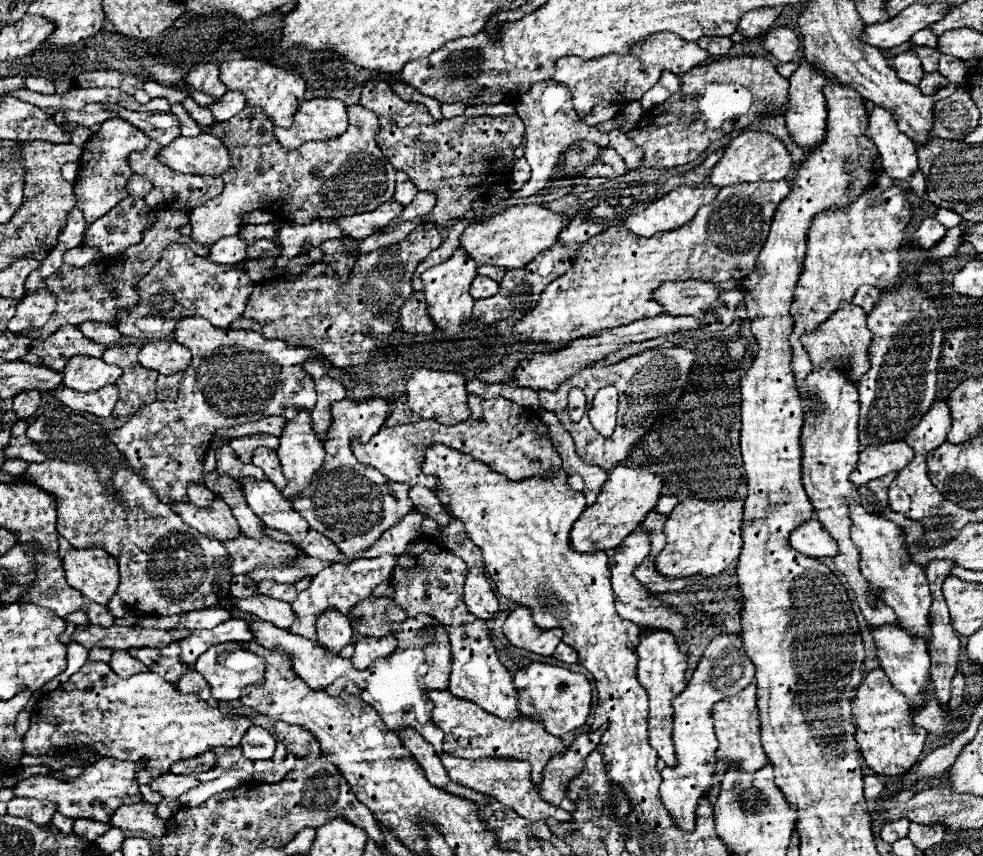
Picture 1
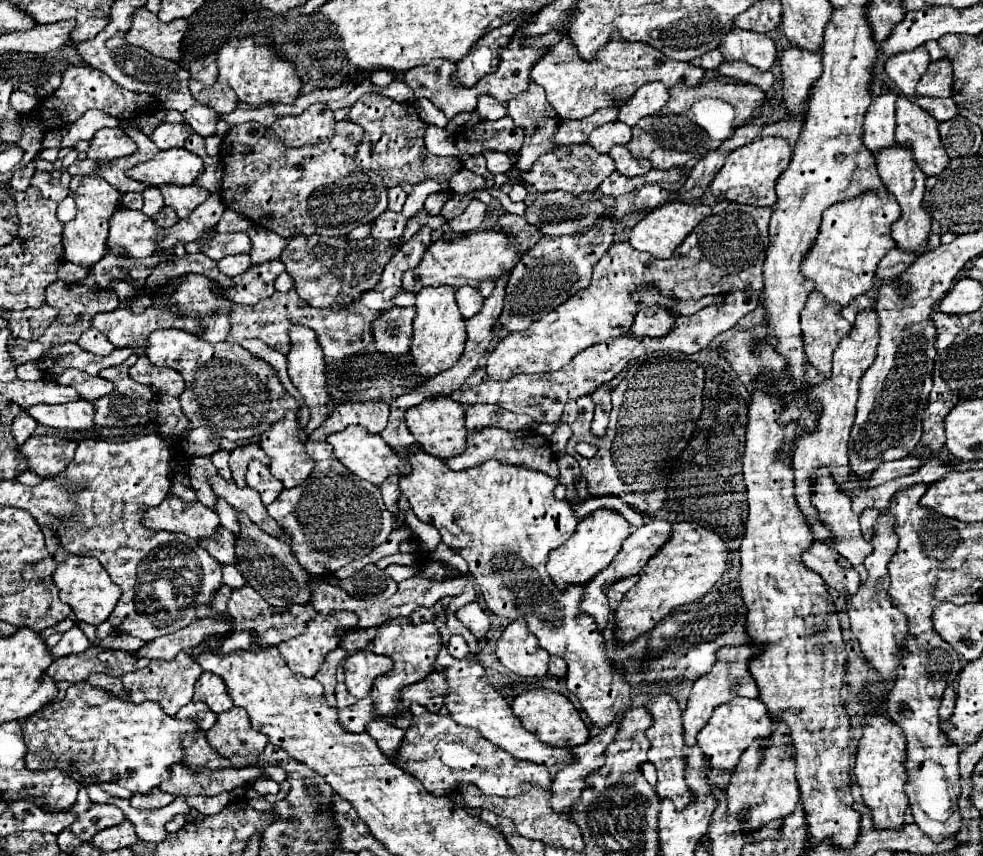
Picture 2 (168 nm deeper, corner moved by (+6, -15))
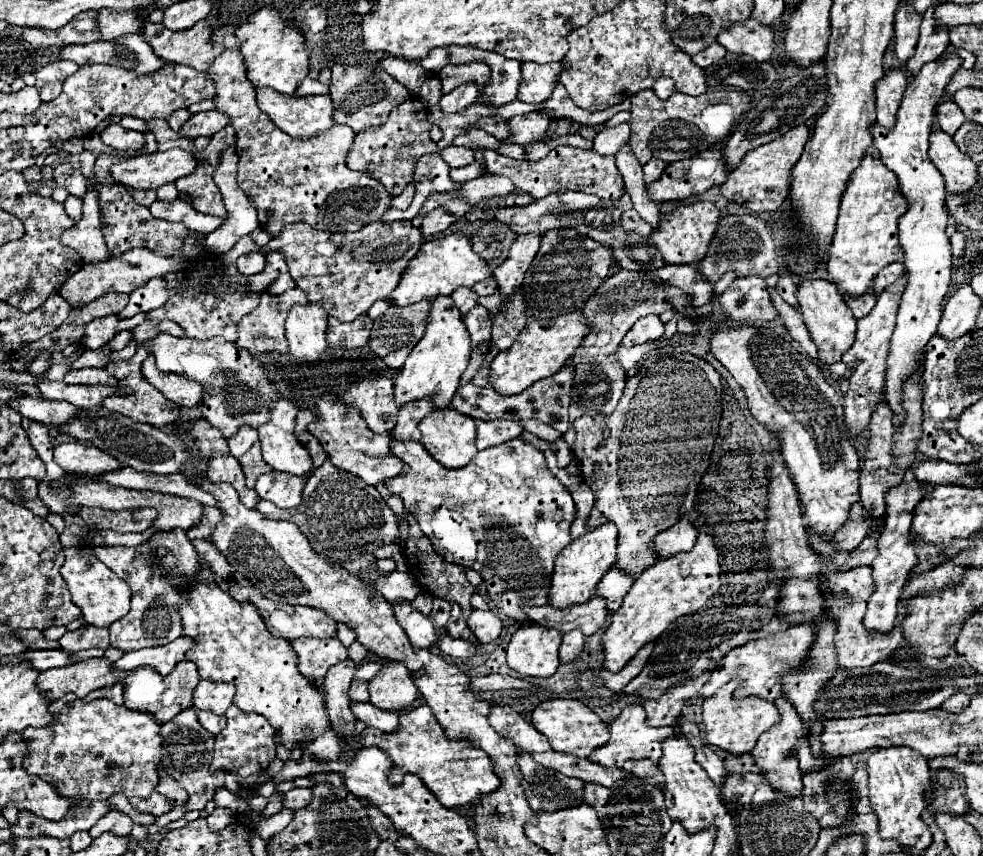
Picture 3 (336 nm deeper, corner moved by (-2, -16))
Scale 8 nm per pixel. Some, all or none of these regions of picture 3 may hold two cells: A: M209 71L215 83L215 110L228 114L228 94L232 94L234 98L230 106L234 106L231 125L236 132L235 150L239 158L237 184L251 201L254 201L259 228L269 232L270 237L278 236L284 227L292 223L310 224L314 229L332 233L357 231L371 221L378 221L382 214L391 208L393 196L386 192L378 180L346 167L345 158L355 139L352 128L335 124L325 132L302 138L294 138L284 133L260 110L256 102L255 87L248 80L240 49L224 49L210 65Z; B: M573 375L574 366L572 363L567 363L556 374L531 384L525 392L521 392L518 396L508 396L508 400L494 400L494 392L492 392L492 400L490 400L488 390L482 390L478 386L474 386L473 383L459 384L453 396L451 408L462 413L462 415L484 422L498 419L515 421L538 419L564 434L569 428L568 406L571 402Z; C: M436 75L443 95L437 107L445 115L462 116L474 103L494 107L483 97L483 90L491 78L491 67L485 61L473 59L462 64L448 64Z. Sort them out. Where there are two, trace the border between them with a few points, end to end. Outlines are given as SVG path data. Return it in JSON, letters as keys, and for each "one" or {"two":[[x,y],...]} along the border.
{"A":"one","B":"one","C":{"two":[[443,95],[462,84],[472,83],[478,90],[476,102]]}}

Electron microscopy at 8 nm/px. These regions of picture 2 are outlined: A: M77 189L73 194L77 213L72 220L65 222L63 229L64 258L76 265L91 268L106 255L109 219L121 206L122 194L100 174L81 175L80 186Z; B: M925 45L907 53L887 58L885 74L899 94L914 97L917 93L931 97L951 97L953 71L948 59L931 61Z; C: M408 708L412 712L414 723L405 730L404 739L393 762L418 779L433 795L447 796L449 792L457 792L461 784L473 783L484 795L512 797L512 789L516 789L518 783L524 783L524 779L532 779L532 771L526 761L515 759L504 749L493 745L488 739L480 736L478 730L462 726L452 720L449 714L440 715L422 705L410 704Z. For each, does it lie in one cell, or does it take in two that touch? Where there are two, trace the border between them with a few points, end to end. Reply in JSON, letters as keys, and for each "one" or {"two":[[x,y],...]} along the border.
{"A":"one","B":{"two":[[931,61],[915,84],[917,92]]},"C":"one"}

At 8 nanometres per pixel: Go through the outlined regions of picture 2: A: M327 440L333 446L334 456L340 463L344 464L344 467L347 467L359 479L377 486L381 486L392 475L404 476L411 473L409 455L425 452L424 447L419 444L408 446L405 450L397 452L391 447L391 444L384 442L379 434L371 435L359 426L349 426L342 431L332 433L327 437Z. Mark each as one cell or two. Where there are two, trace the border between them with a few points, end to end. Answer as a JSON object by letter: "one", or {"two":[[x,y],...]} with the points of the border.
{"A":"one"}

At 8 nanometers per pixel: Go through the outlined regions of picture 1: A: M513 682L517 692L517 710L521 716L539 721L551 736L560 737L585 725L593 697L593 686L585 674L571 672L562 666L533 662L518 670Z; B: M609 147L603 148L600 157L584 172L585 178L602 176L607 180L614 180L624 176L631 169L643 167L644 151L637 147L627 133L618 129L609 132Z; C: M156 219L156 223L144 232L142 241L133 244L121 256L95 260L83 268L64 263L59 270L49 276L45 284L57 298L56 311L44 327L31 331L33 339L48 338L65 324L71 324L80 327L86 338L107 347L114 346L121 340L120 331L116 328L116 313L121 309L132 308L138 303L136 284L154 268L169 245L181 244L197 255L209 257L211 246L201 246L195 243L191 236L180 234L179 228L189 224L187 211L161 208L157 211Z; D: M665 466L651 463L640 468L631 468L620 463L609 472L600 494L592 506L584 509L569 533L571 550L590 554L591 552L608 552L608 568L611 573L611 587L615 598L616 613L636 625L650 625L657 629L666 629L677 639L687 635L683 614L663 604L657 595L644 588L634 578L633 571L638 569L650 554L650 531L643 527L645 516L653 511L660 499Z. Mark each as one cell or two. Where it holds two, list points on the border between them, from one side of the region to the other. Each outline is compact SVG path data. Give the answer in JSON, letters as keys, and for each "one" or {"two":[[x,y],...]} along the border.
{"A":"one","B":{"two":[[609,147],[623,159],[629,170]]},"C":{"two":[[78,326],[88,319],[109,322],[115,326]]},"D":{"two":[[641,524],[616,548],[609,552]]}}

